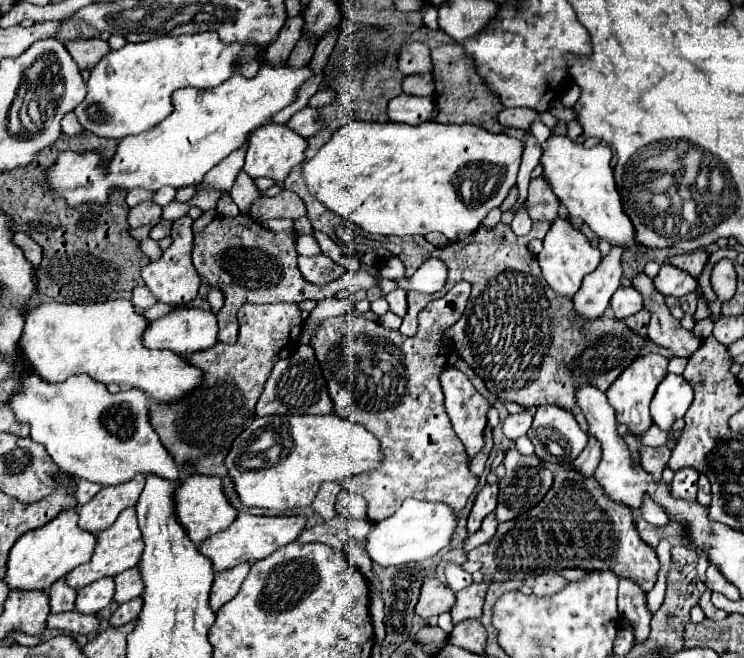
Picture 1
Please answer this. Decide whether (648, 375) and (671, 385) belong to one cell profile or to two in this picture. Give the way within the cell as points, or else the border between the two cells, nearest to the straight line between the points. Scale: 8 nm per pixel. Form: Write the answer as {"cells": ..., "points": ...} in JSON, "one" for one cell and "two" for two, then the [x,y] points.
{"cells":"two","points":[[653,423],[650,412],[650,404],[653,395],[656,393],[656,390],[660,385],[660,382],[664,380],[666,374],[668,373]]}

